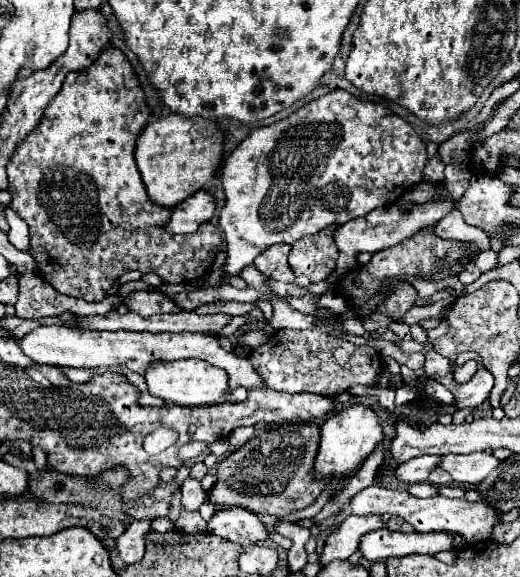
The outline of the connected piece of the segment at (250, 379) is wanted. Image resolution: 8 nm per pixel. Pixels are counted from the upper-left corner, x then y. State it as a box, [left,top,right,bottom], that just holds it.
[17,327,265,389]

